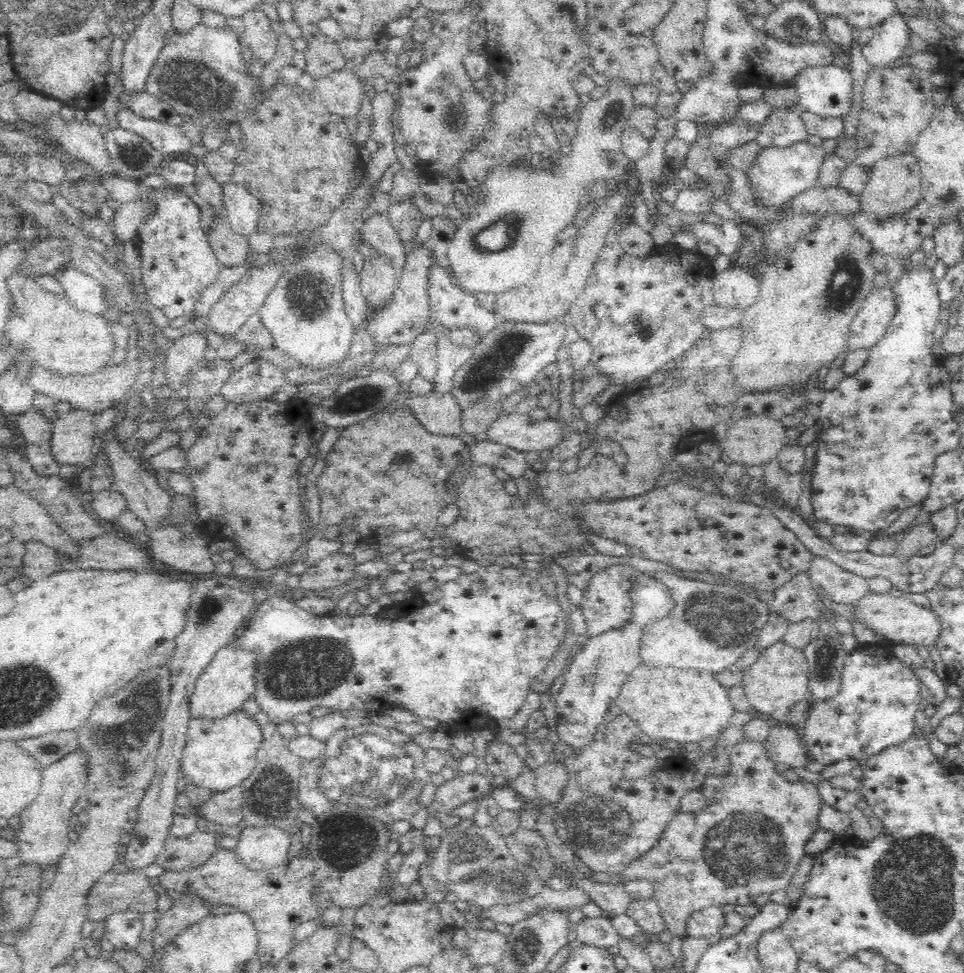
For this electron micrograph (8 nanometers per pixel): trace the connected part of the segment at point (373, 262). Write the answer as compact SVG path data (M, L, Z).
M380 254L364 264L363 271L359 274L360 286L370 309L380 309L389 304L388 300L398 286L394 274L388 259Z

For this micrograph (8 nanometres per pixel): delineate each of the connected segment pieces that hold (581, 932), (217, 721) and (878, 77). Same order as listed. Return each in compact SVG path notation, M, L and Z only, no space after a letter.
M599 915L596 918L584 917L578 922L575 936L580 943L594 945L598 948L618 946L623 939L612 927L610 916Z
M241 709L224 718L190 719L188 744L184 747L181 772L187 784L197 784L220 792L232 788L250 776L257 763L257 752L263 741L263 730L252 714Z
M912 64L904 68L872 67L862 88L862 110L858 112L857 156L853 161L856 166L870 168L877 160L912 150L935 110L930 75Z

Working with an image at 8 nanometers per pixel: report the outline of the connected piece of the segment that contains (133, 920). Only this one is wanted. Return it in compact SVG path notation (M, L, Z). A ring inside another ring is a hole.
M120 911L111 914L105 920L106 940L110 940L116 949L135 950L142 932L142 913Z

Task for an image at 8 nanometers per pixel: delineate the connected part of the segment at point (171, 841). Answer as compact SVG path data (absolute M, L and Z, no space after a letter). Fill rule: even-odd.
M194 830L185 837L170 834L164 850L158 855L156 864L166 871L184 872L201 867L210 857L222 849L220 838L228 836L222 830L202 832Z

